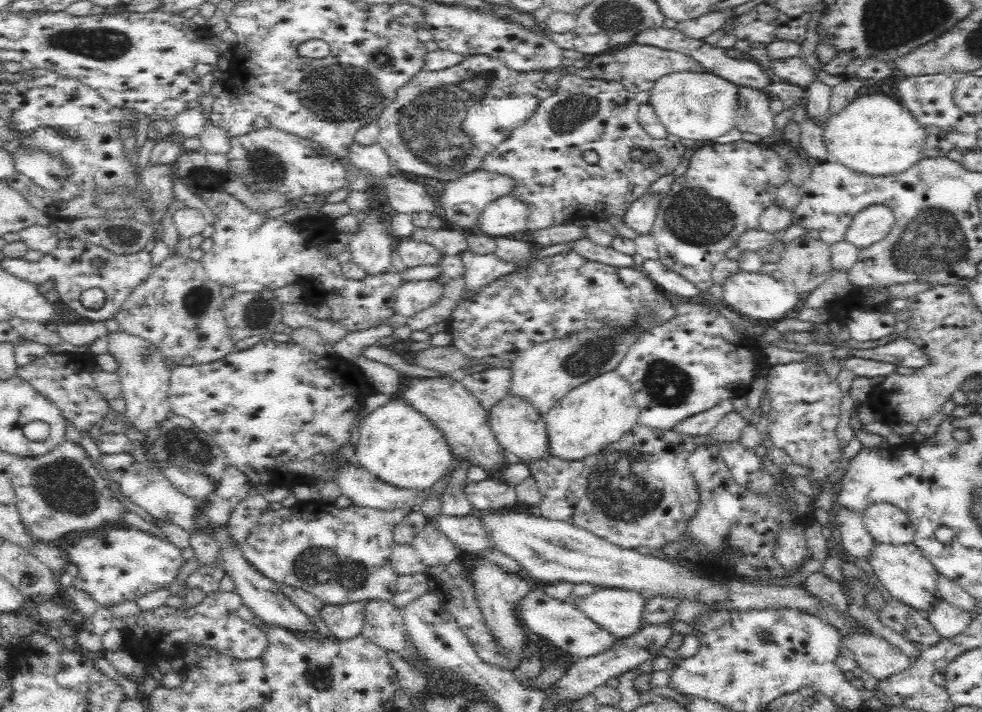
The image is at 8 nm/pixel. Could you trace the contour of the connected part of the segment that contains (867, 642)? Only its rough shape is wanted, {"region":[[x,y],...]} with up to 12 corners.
{"region":[[872,634],[843,636],[856,665],[878,681],[914,664]]}

